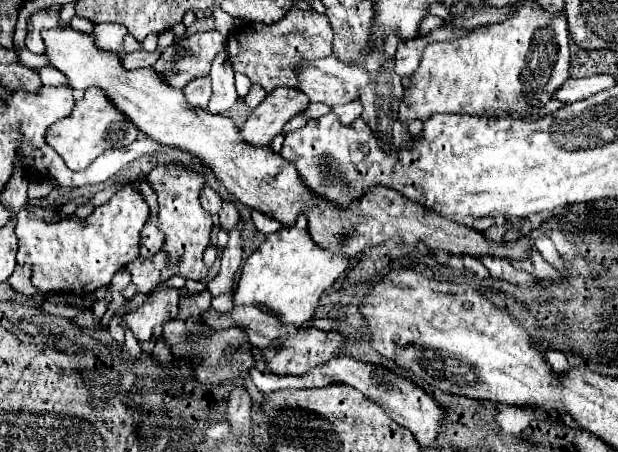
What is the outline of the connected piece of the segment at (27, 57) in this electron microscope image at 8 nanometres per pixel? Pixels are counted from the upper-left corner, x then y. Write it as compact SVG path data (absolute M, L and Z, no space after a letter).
M24 49L24 51L16 51L16 53L20 55L20 61L22 61L22 64L28 68L51 66L49 60L46 59L44 55L34 55L34 53L28 51L28 49Z

